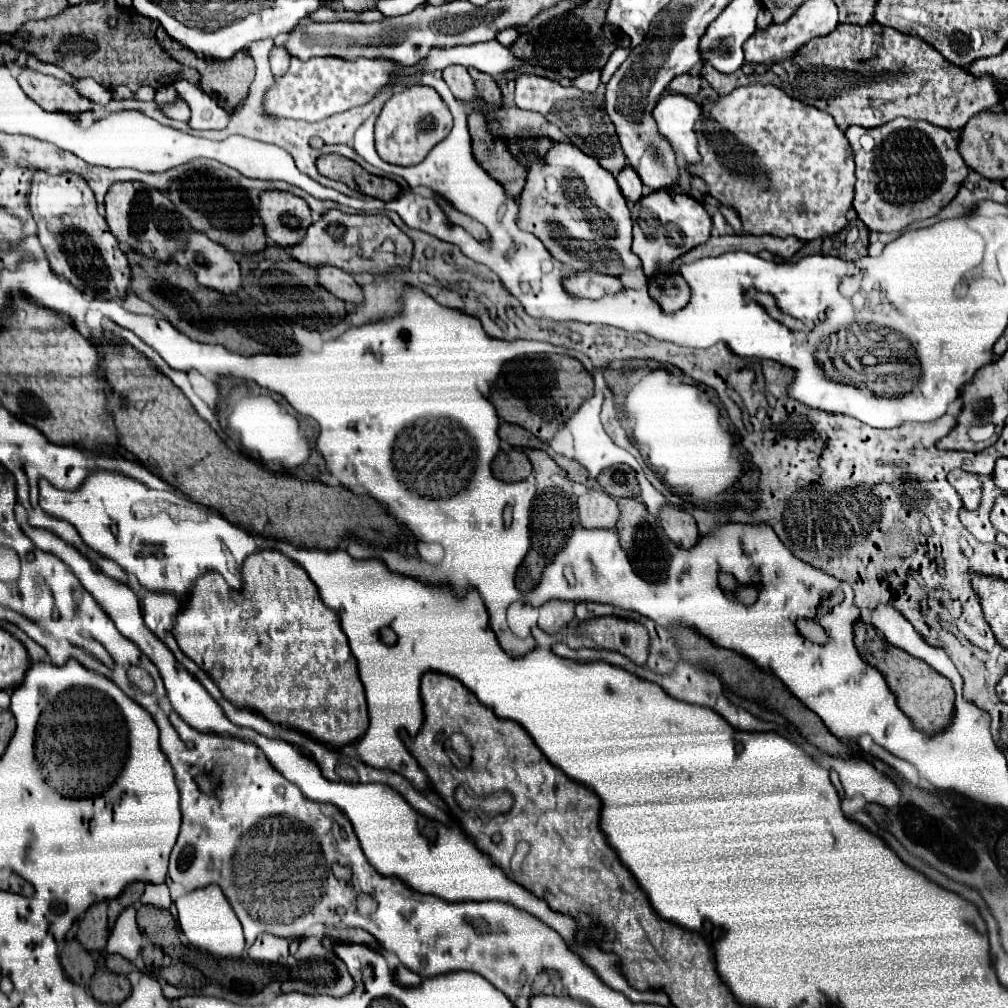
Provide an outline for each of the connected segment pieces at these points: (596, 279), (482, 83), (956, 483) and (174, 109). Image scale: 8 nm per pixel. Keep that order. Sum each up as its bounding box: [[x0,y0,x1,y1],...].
[[564,270,624,300],[468,68,502,104],[948,470,982,510],[160,100,190,122]]

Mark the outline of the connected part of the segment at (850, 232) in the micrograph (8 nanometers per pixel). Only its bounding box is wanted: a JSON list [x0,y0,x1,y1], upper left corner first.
[822,220,868,262]

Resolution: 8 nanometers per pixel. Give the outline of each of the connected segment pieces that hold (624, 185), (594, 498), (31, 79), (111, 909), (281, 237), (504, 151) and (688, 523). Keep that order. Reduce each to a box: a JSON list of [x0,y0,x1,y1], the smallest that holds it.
[[616,166,644,204],[578,490,620,528],[16,68,92,112],[78,898,122,952],[260,192,312,248],[468,114,526,198],[660,506,700,548]]

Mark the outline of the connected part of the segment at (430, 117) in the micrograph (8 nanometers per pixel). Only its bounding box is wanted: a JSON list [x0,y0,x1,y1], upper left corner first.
[376,86,452,166]

